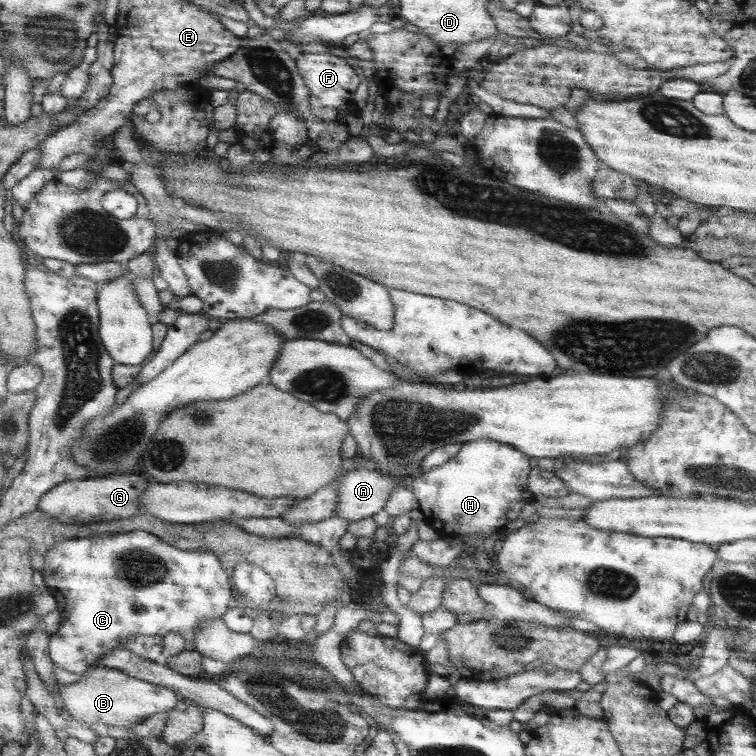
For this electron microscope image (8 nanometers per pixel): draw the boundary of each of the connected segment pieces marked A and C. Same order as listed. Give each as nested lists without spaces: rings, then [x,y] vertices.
[[[361,468],[342,472],[338,480],[336,515],[351,522],[377,514],[397,486],[397,479],[393,475]]]
[[[143,530],[88,536],[87,538],[83,537],[58,542],[45,555],[42,576],[46,587],[55,588],[63,595],[63,606],[60,606],[61,612],[63,612],[62,625],[50,642],[51,658],[57,667],[79,675],[82,675],[83,672],[85,673],[93,662],[109,652],[121,649],[125,641],[137,635],[164,637],[166,634],[174,632],[185,638],[188,650],[193,650],[194,644],[196,644],[196,630],[199,626],[202,626],[206,620],[214,620],[214,618],[223,619],[230,609],[229,602],[233,602],[233,596],[235,595],[233,590],[231,590],[231,580],[229,580],[227,570],[225,570],[220,558],[213,554],[211,550],[181,550],[180,547],[165,542],[164,539],[159,538],[156,534],[143,532]]]

